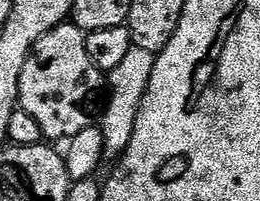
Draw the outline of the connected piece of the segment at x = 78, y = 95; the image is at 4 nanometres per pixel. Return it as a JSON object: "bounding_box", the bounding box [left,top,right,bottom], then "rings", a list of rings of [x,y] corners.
{"bounding_box":[18,21,107,141],"rings":[[[67,21],[34,43],[20,73],[18,102],[21,110],[32,113],[47,140],[69,141],[80,129],[88,129],[95,122],[107,83],[107,76],[88,57],[86,32]]]}

